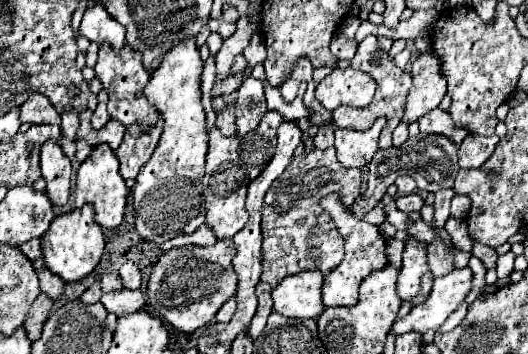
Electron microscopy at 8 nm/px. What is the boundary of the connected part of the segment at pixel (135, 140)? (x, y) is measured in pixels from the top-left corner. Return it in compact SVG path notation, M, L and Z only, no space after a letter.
M158 119L156 125L148 127L146 131L138 125L132 125L132 129L126 129L122 145L116 149L116 155L120 159L120 173L124 179L136 179L144 163L152 157L160 133L162 133L164 121Z

